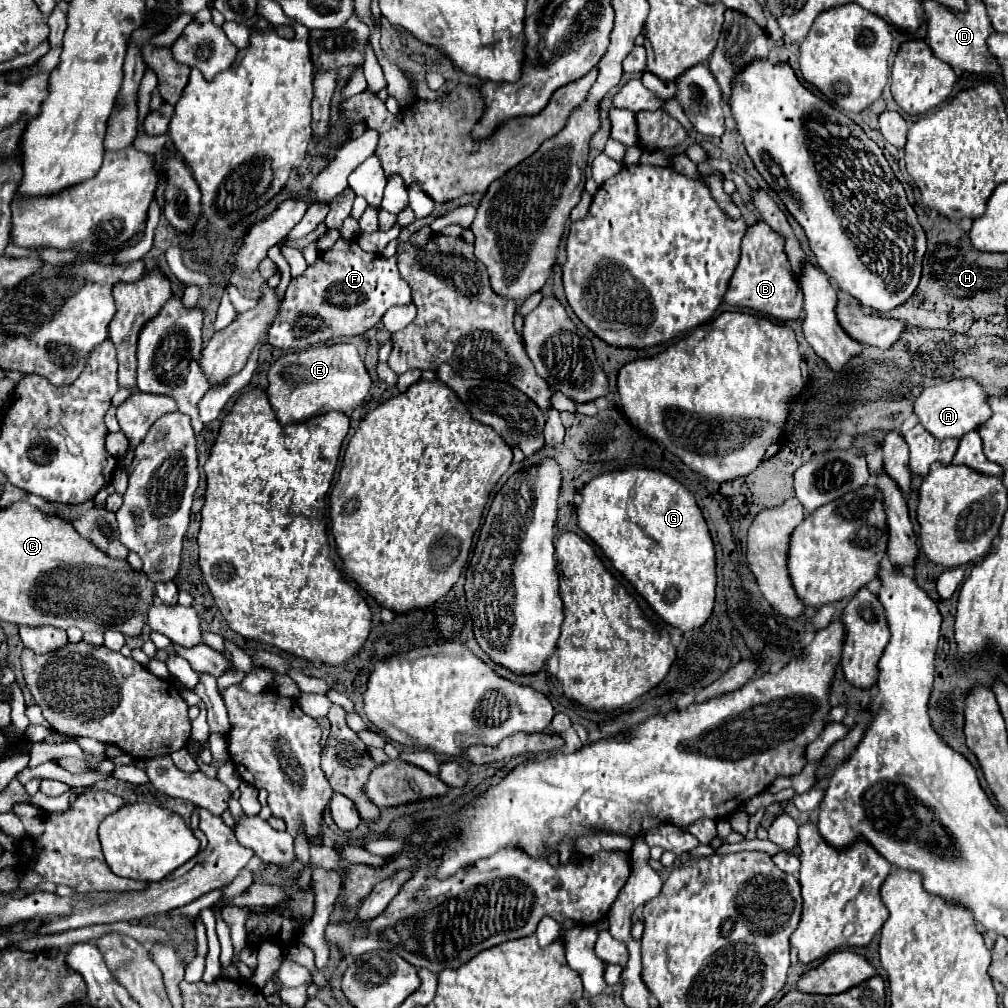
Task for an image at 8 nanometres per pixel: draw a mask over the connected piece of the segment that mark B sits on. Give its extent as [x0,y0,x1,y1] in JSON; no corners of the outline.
[724,222,802,320]

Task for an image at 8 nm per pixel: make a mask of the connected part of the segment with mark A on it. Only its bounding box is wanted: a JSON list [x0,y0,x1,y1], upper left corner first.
[914,378,990,440]

